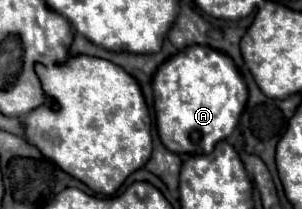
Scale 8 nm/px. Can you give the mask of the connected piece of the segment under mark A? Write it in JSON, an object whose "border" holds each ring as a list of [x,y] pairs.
{"border":[[[198,44],[168,58],[156,70],[152,90],[160,140],[176,154],[210,154],[216,142],[234,132],[248,98],[234,60],[216,48]]]}

